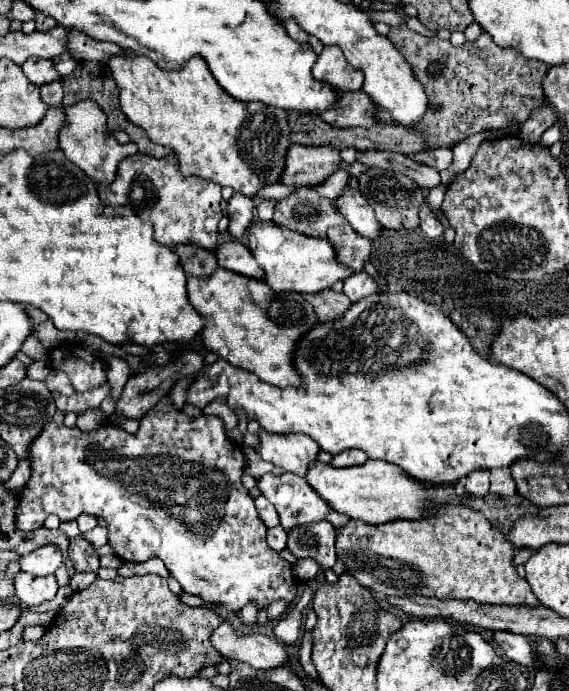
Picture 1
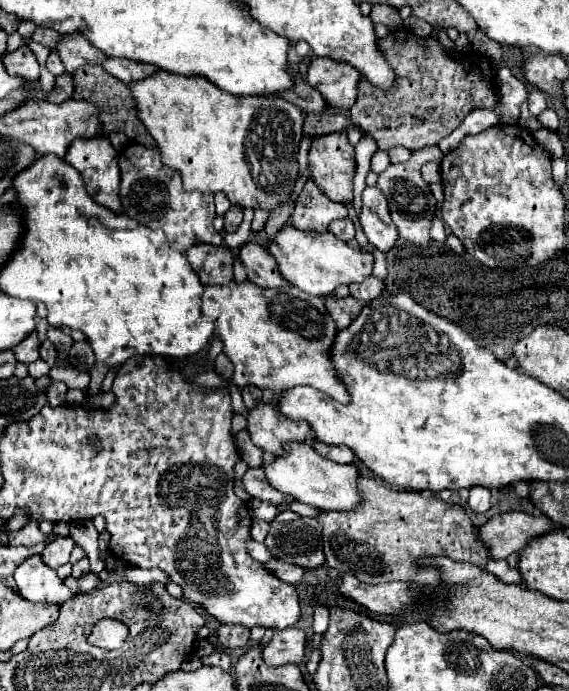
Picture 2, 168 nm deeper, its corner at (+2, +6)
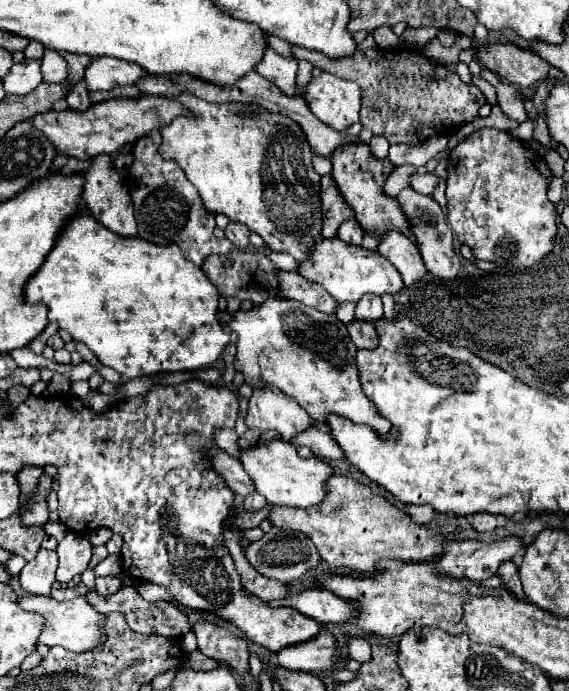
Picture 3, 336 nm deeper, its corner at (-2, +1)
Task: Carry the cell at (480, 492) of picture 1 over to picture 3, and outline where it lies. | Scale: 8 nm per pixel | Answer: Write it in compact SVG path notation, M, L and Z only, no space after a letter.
M477 513L477 515L473 515L473 529L475 531L489 533L495 527L497 527L497 521L495 521L493 515L489 515L489 513Z

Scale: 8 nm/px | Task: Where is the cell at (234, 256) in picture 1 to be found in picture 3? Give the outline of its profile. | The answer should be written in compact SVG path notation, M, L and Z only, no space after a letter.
M281 271L279 281L281 281L279 289L285 297L305 303L325 315L335 315L339 303L321 285L301 277L299 273L289 273L289 271Z

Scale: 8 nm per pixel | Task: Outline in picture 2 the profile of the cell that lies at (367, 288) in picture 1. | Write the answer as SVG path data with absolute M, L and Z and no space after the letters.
M369 276L361 284L349 284L351 296L357 298L357 300L363 300L363 302L371 302L373 298L377 298L383 288L385 286L383 286L383 282L377 276Z

